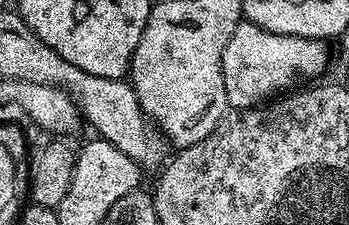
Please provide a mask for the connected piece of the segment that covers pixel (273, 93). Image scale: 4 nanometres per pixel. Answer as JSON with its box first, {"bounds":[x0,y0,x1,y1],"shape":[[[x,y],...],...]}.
{"bounds":[223,22,329,108],"shape":[[[248,22],[235,26],[235,34],[231,34],[231,42],[227,42],[227,50],[223,50],[223,86],[227,90],[229,108],[256,108],[296,89],[302,82],[316,81],[320,77],[317,75],[324,70],[325,63],[329,60],[329,52],[325,48],[328,47],[324,40],[299,38],[291,34],[275,34],[271,30],[263,30]]]}

